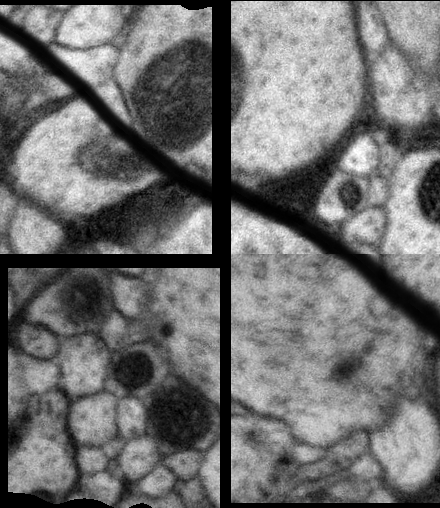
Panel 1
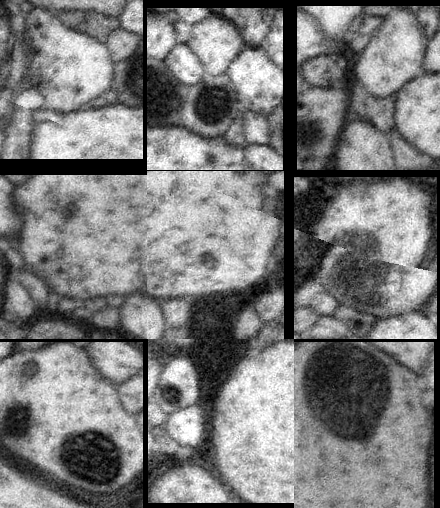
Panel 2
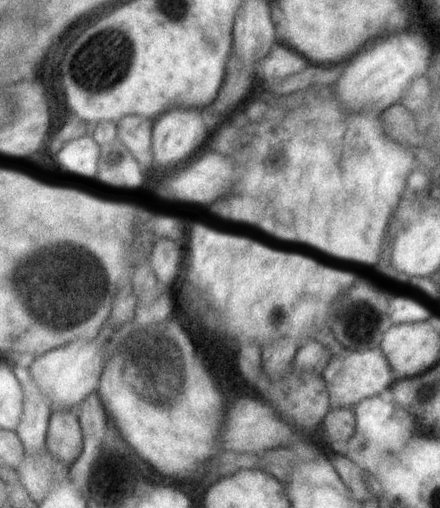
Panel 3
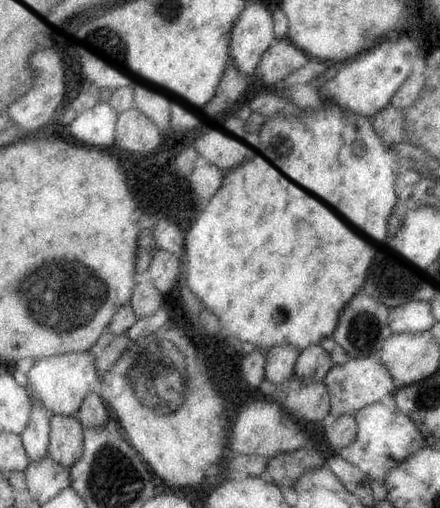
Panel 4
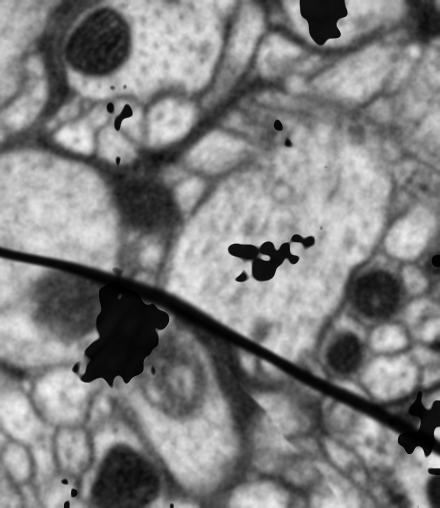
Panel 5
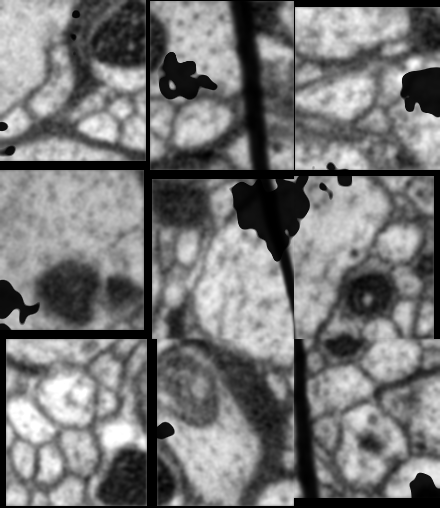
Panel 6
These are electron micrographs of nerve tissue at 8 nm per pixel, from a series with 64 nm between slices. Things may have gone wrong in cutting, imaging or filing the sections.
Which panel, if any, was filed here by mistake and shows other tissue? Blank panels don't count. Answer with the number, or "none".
none

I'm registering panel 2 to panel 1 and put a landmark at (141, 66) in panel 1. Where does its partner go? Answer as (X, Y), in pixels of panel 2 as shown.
(396, 390)

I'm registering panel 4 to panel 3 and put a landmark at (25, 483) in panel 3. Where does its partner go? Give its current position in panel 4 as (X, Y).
(27, 482)

